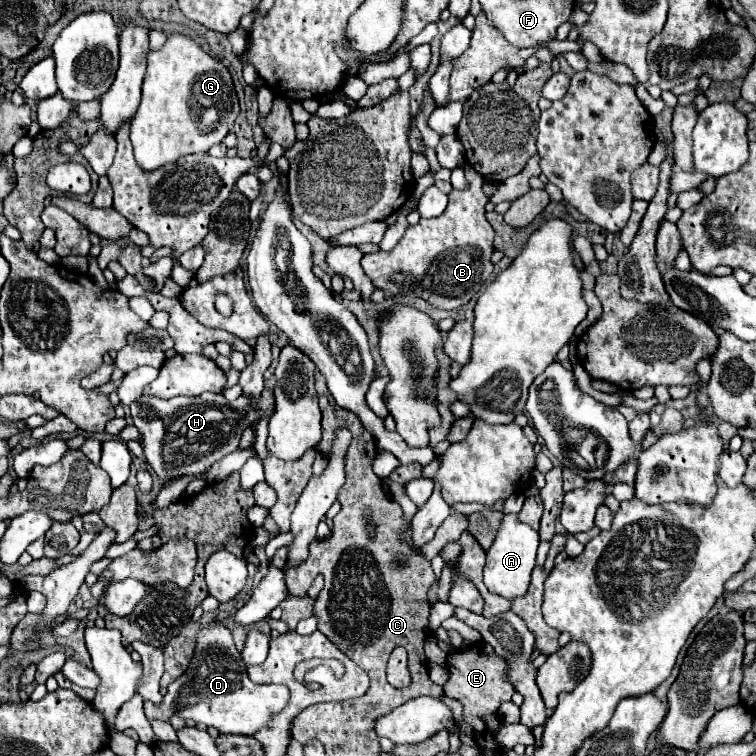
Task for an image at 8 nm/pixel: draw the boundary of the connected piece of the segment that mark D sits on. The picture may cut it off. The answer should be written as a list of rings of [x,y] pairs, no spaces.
[[[212,622],[198,630],[194,656],[188,664],[188,670],[168,686],[164,702],[160,706],[144,702],[144,710],[148,720],[168,720],[172,714],[178,714],[184,720],[214,726],[222,734],[252,736],[258,732],[258,728],[262,728],[262,724],[270,720],[272,714],[280,712],[286,702],[286,686],[262,686],[254,684],[248,678],[246,664],[242,662],[242,654],[234,646],[230,630],[220,622]]]

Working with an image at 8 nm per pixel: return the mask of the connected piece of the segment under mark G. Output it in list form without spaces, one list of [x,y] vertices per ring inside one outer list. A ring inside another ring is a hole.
[[[172,34],[162,50],[148,54],[142,102],[132,120],[134,158],[146,172],[176,162],[180,156],[208,152],[232,130],[240,112],[232,76],[214,56],[188,36]]]

